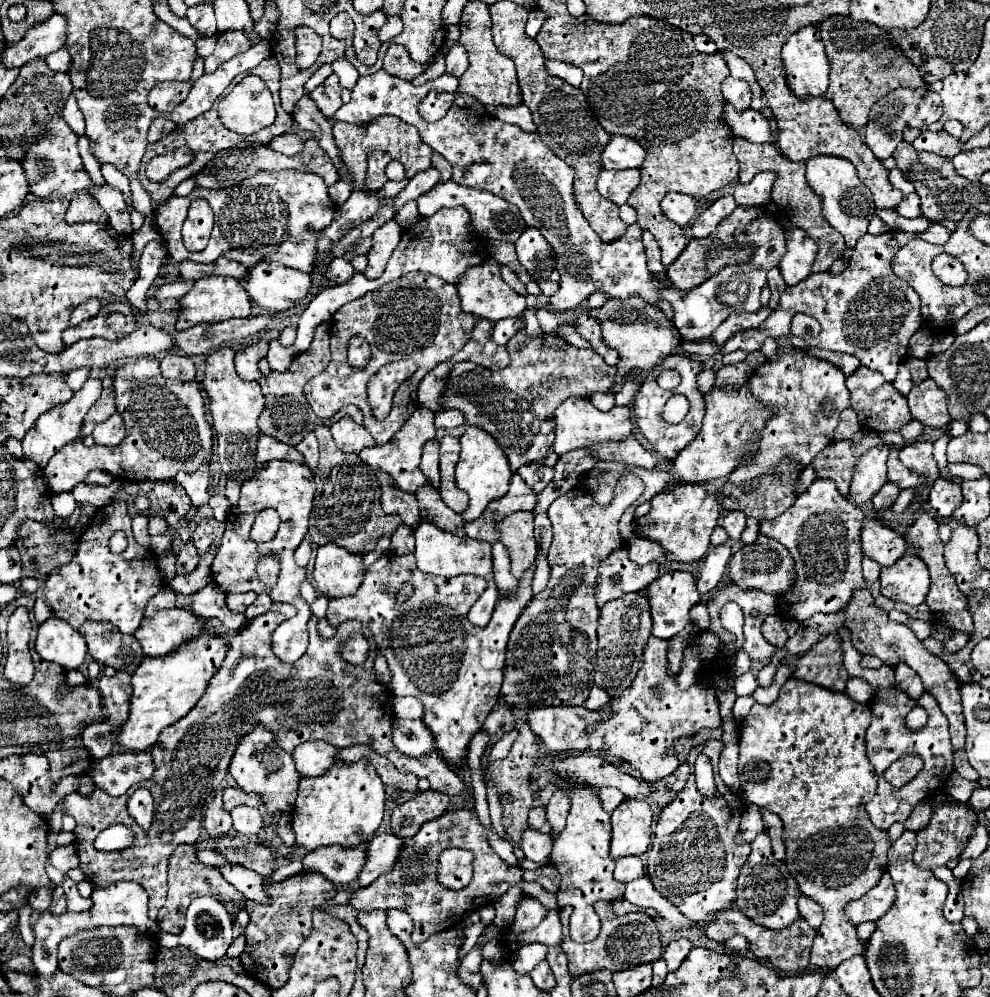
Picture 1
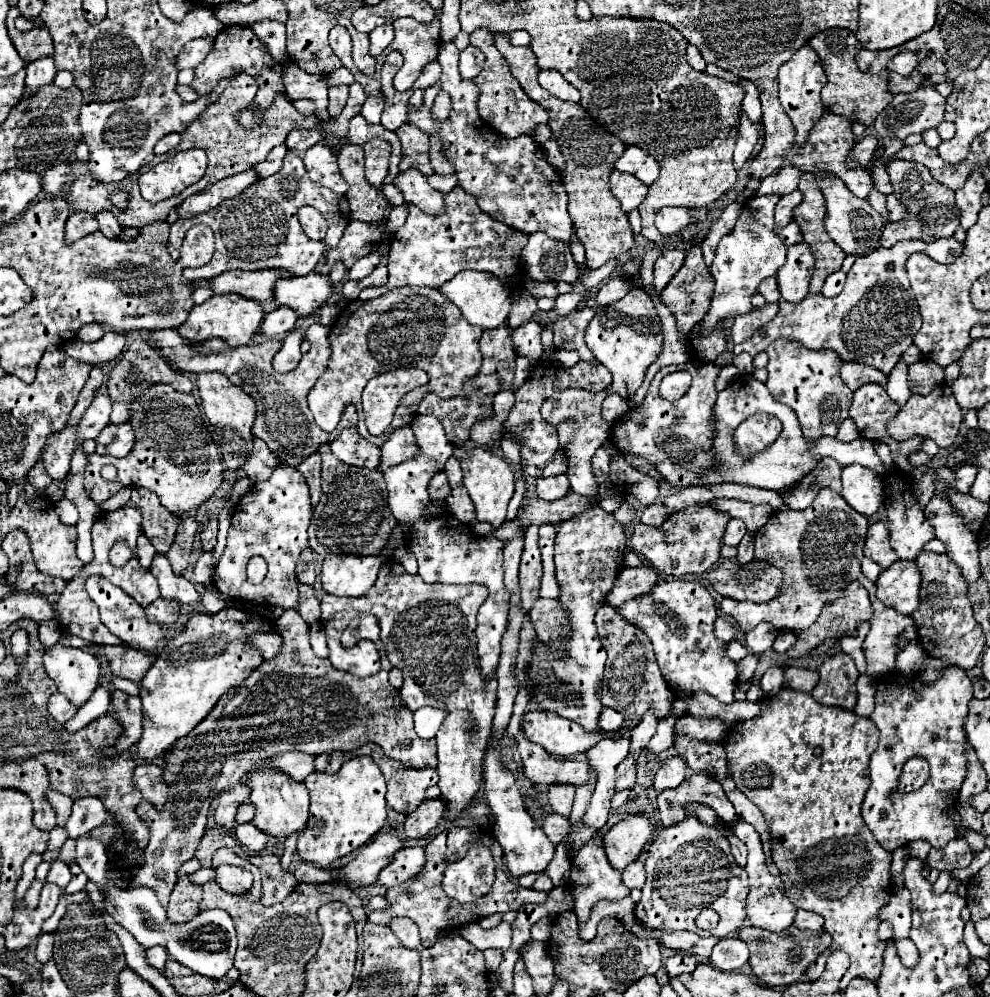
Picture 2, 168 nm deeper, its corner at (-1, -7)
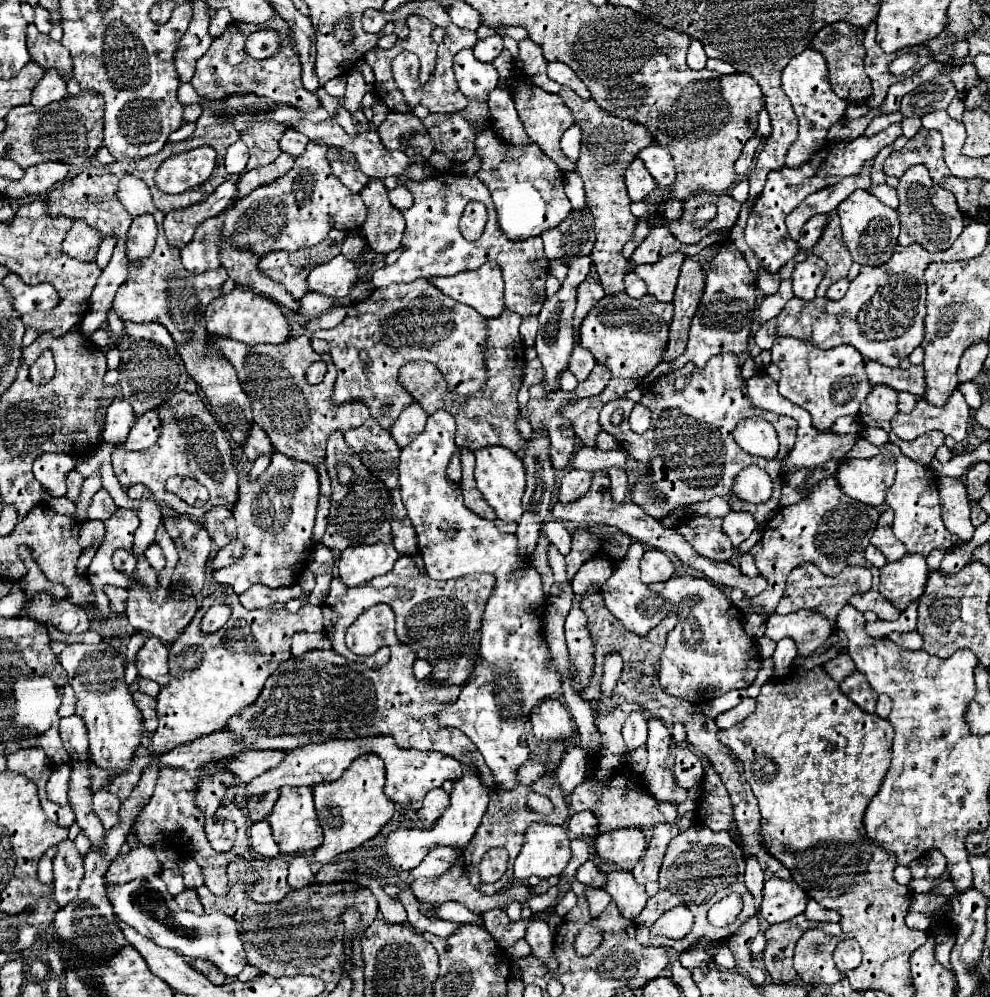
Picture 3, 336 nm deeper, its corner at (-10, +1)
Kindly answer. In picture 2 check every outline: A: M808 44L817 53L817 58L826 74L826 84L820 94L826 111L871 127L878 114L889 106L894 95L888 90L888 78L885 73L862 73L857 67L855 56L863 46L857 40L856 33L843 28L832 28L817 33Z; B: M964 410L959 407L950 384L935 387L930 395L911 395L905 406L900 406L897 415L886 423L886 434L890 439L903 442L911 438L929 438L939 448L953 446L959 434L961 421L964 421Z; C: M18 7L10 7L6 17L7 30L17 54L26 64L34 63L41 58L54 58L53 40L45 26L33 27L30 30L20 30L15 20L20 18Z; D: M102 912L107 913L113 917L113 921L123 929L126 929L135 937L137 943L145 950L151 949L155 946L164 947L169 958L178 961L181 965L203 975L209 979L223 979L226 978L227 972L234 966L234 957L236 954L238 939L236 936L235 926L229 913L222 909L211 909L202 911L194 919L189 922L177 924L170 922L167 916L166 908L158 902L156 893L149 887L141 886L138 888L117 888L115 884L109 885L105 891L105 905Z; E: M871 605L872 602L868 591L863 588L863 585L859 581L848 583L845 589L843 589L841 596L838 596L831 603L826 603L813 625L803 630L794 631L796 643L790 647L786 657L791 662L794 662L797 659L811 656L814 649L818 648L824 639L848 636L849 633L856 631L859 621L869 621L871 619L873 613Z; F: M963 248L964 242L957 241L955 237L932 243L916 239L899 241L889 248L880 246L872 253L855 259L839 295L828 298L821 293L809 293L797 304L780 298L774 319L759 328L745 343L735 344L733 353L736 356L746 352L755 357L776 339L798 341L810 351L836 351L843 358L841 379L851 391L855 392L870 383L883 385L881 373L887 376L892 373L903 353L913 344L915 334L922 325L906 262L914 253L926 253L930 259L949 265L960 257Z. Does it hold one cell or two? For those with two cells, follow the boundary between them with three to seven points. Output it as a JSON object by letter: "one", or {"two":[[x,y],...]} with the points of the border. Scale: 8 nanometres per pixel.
{"A":"one","B":"one","C":"one","D":"one","E":"one","F":{"two":[[843,362],[861,362],[873,366],[881,372]]}}

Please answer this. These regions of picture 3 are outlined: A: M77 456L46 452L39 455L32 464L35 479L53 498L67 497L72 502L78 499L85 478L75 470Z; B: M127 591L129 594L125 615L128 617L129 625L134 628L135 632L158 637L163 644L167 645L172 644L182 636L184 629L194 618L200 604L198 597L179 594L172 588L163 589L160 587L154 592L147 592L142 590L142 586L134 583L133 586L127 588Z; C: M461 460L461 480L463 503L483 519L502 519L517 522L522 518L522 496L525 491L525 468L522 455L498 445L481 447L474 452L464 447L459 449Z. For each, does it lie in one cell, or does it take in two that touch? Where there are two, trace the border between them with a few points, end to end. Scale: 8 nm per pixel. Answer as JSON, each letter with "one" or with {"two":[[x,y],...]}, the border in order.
{"A":{"two":[[74,467],[66,476],[65,496]]},"B":"one","C":{"two":[[473,452],[476,487],[497,517]]}}

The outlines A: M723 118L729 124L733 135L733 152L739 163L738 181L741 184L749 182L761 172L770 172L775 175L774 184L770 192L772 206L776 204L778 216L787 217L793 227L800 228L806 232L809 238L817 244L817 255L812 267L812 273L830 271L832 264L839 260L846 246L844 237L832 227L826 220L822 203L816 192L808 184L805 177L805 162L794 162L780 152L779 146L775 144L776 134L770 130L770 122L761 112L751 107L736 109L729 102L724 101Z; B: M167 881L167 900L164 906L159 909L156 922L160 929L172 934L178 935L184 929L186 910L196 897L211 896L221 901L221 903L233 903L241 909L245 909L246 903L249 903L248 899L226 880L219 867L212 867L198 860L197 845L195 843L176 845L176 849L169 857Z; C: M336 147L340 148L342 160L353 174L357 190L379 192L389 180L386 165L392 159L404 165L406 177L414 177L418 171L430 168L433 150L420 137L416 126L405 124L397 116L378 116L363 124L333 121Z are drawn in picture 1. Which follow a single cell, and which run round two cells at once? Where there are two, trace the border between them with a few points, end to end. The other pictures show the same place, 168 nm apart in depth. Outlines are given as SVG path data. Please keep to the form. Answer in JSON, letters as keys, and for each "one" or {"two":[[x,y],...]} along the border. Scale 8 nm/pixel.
{"A":{"two":[[735,137],[744,137],[754,143],[774,143]]},"B":"one","C":{"two":[[392,158],[380,150],[373,151],[367,157],[363,179],[364,187],[367,190]]}}

